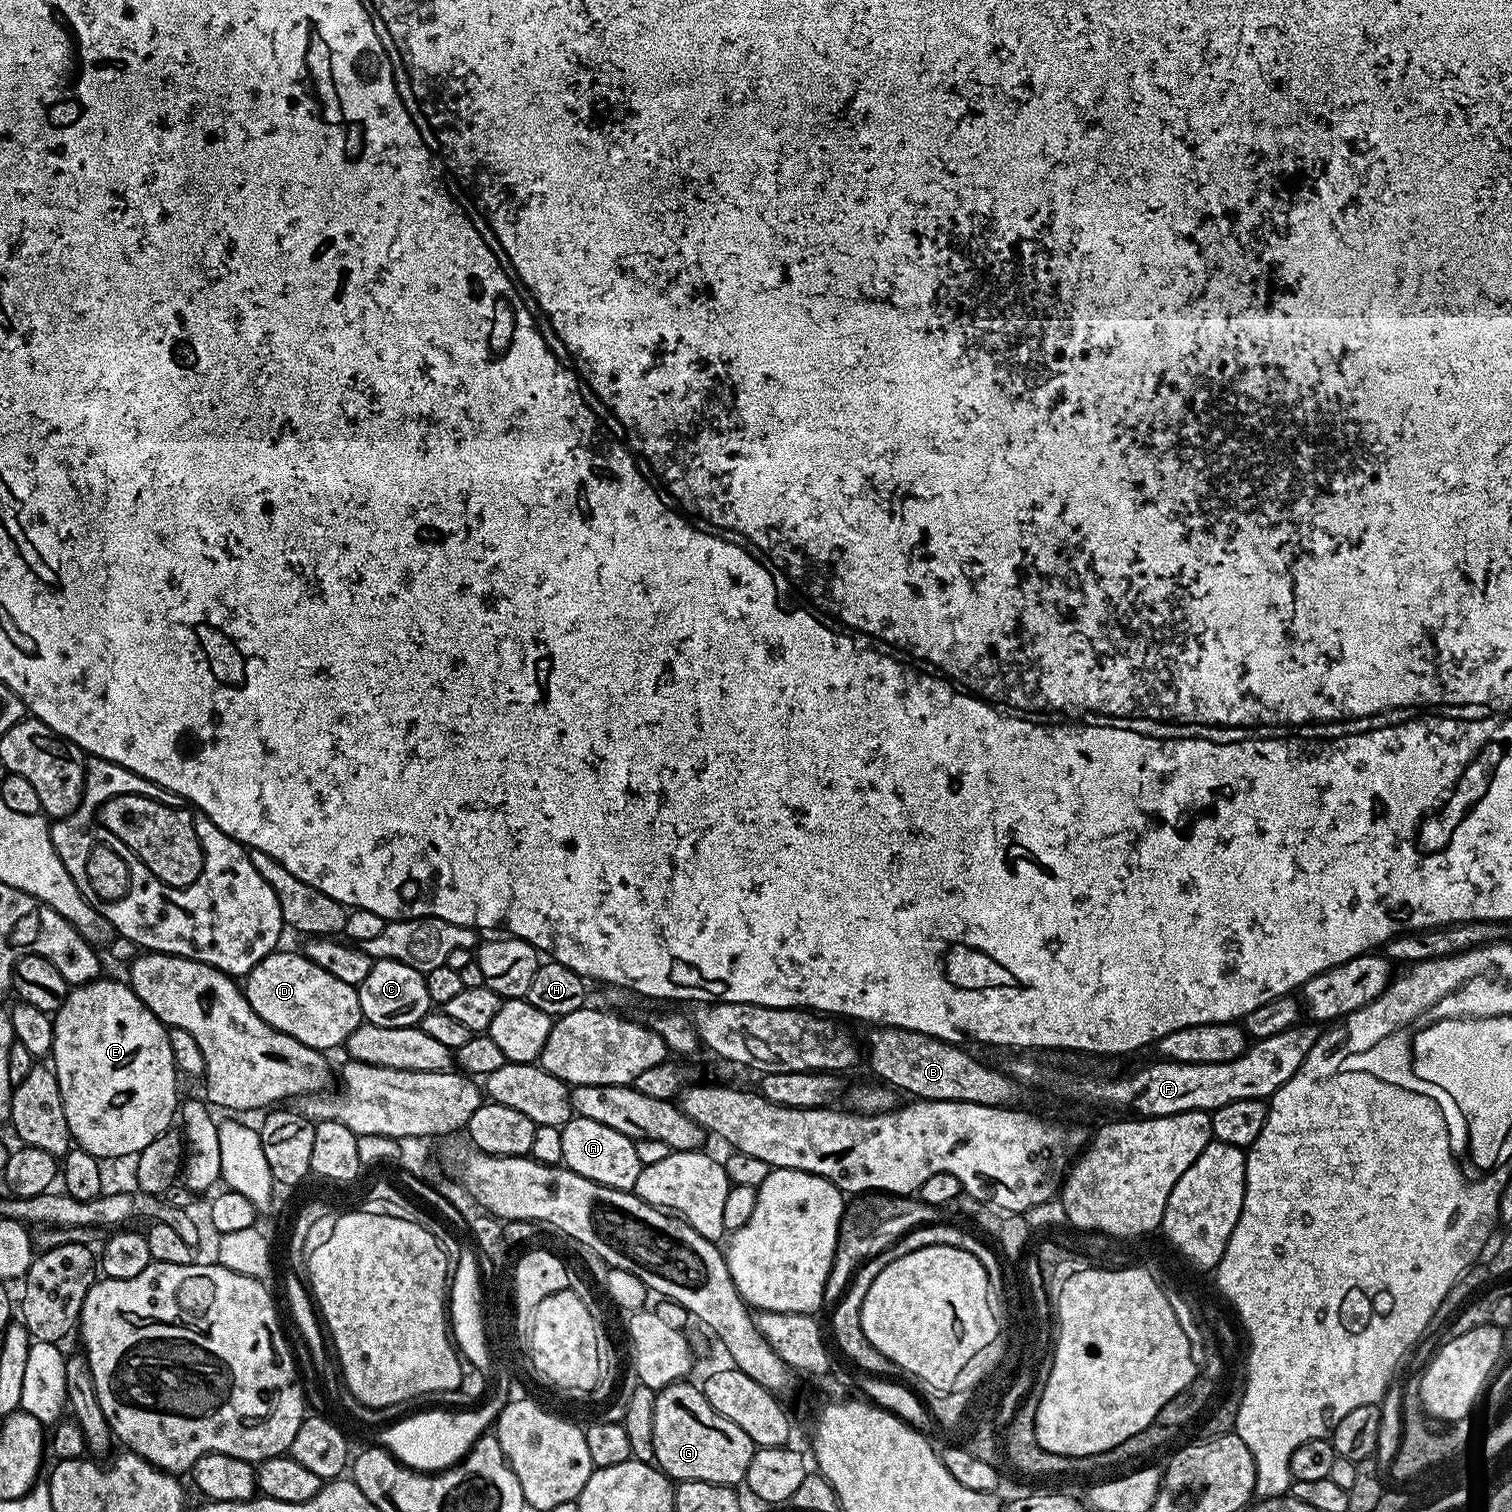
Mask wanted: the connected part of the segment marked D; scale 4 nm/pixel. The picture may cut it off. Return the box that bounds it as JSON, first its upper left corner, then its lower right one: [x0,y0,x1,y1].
[242,951,365,1050]

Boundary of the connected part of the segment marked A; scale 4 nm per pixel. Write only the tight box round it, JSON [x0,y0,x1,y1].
[560,1115,642,1192]

